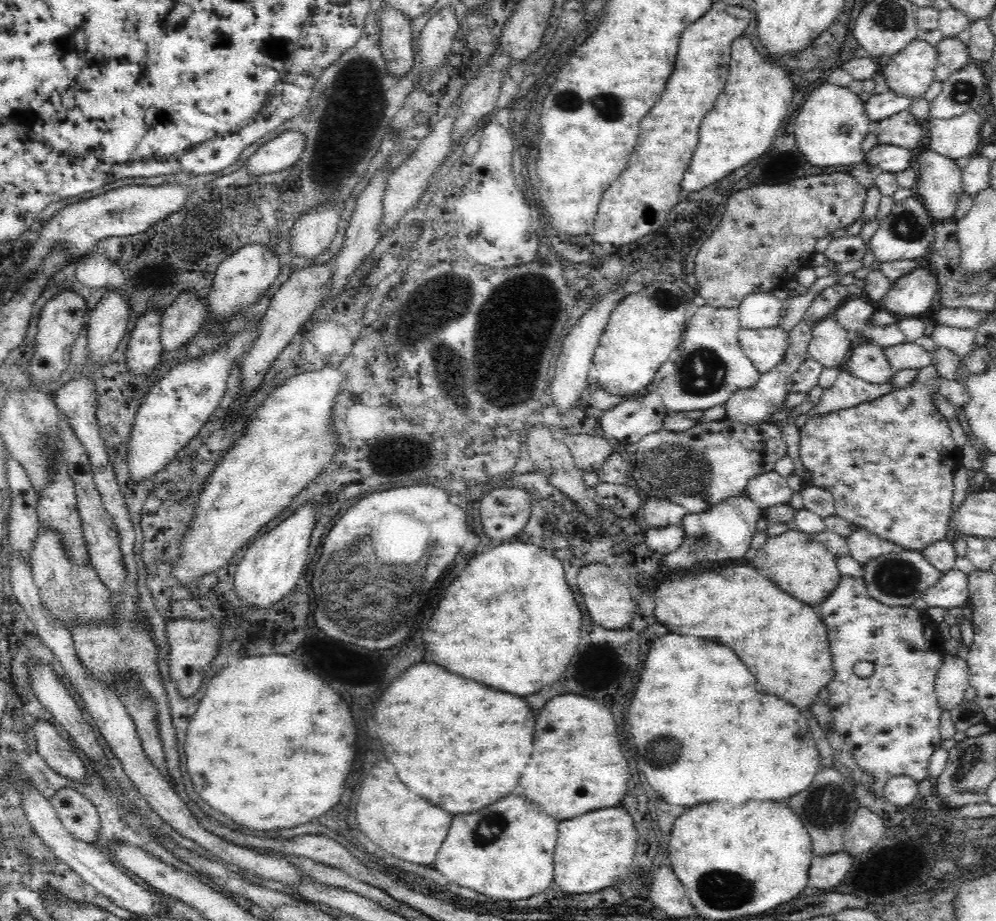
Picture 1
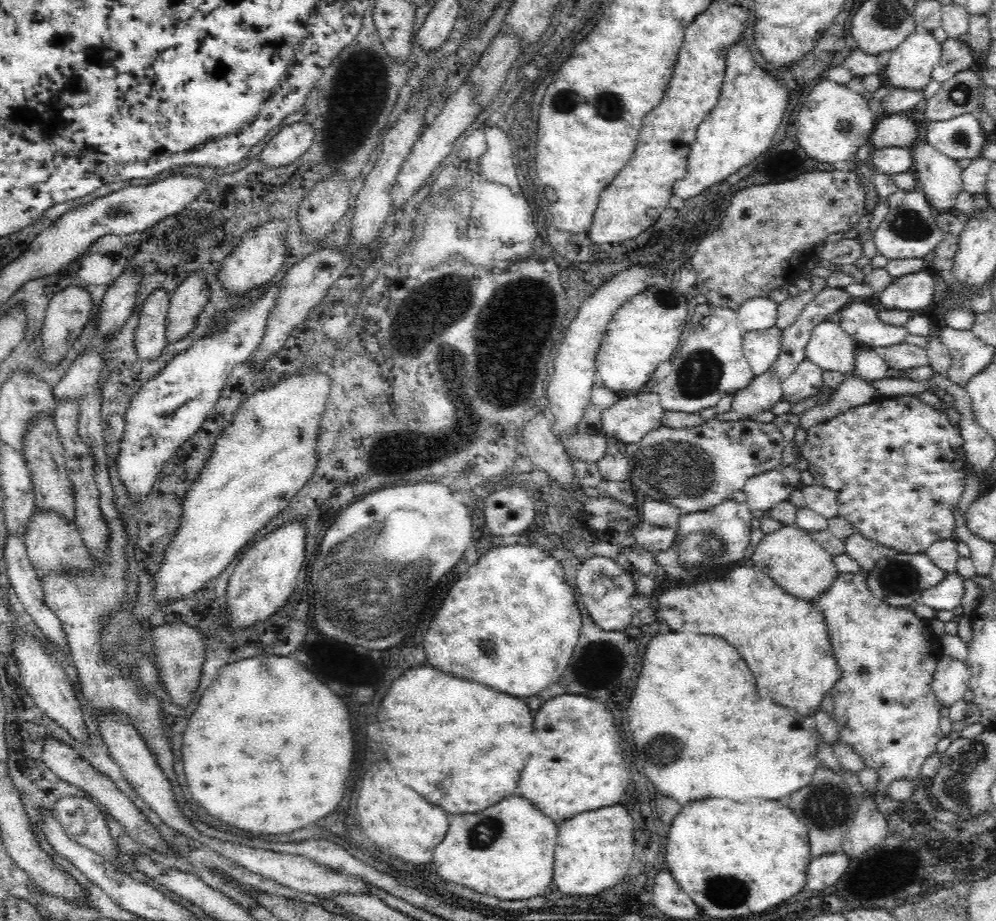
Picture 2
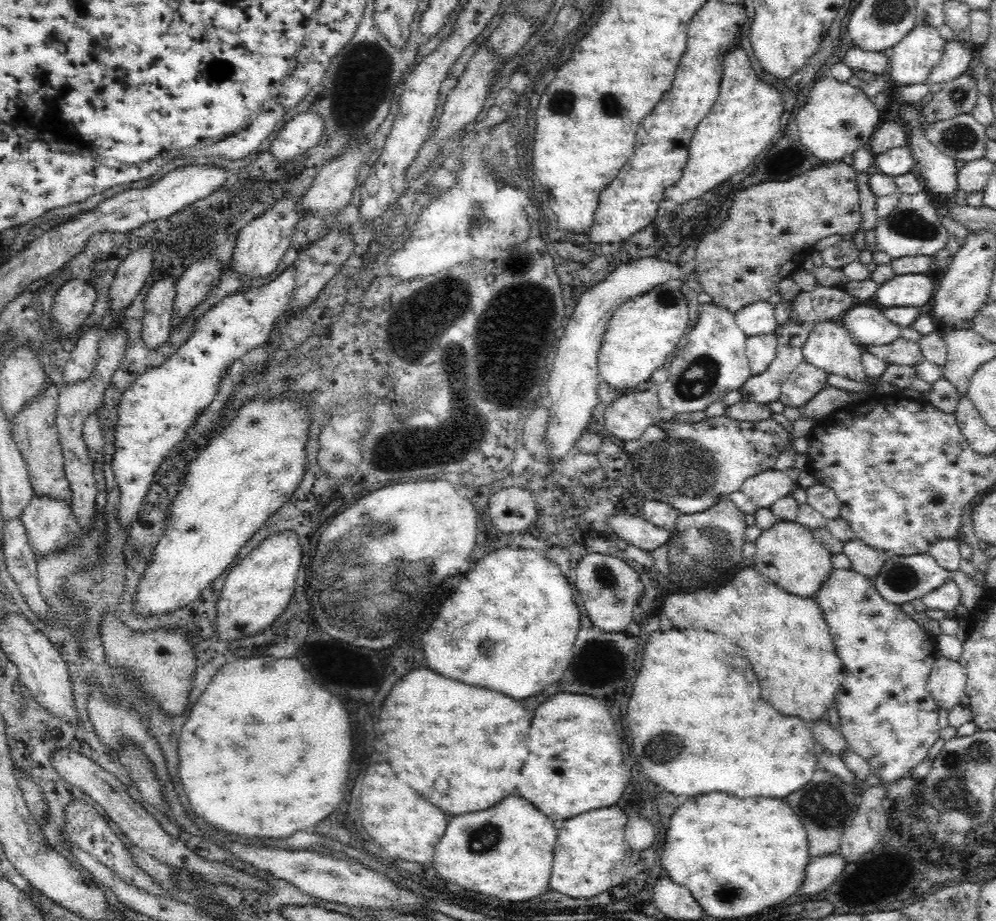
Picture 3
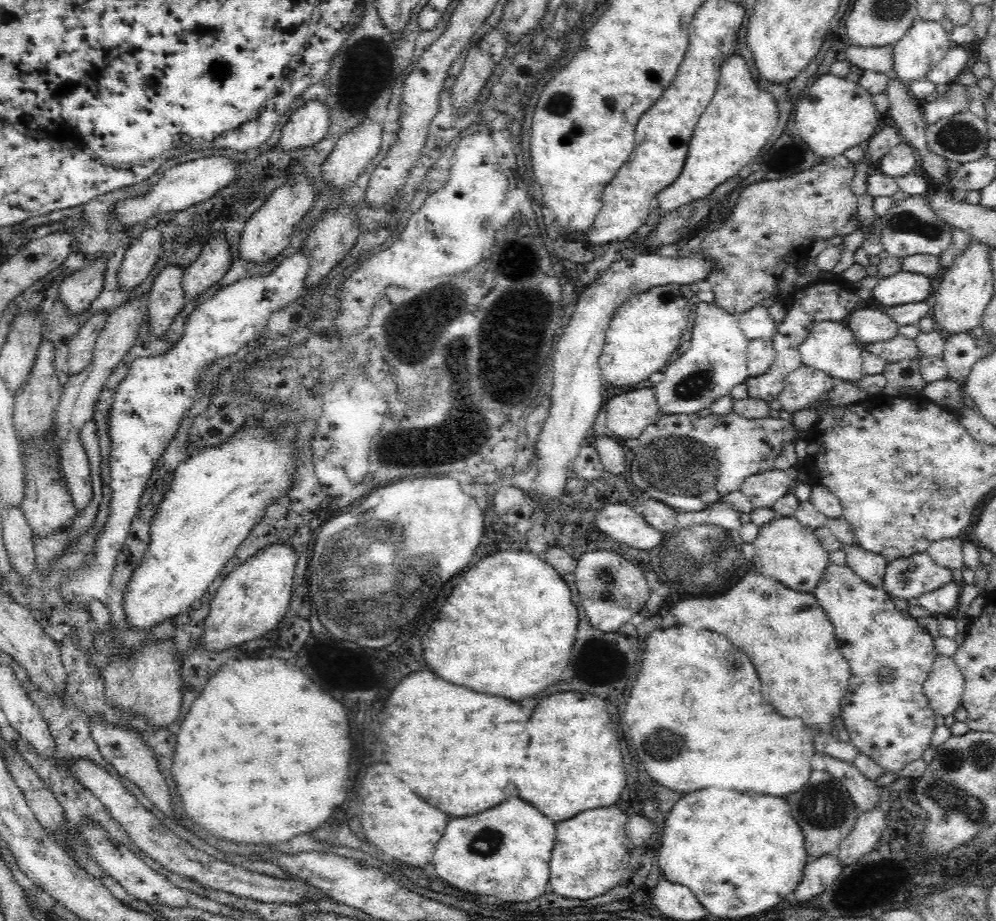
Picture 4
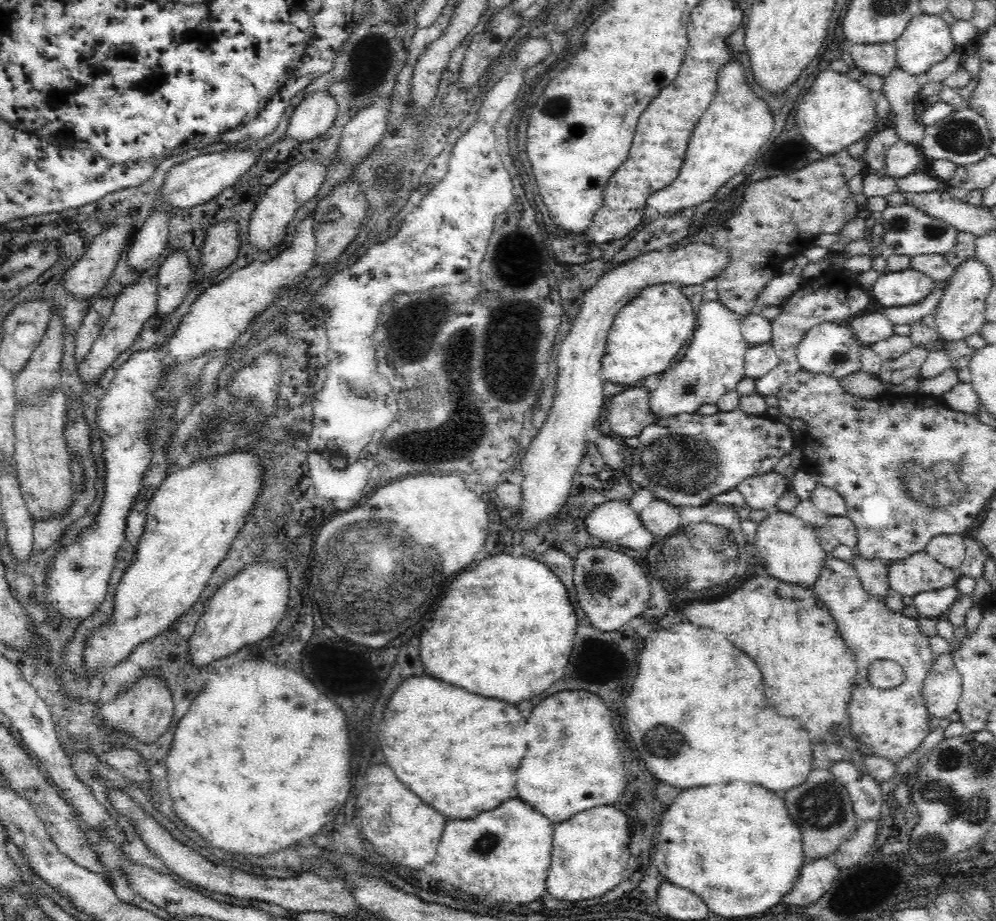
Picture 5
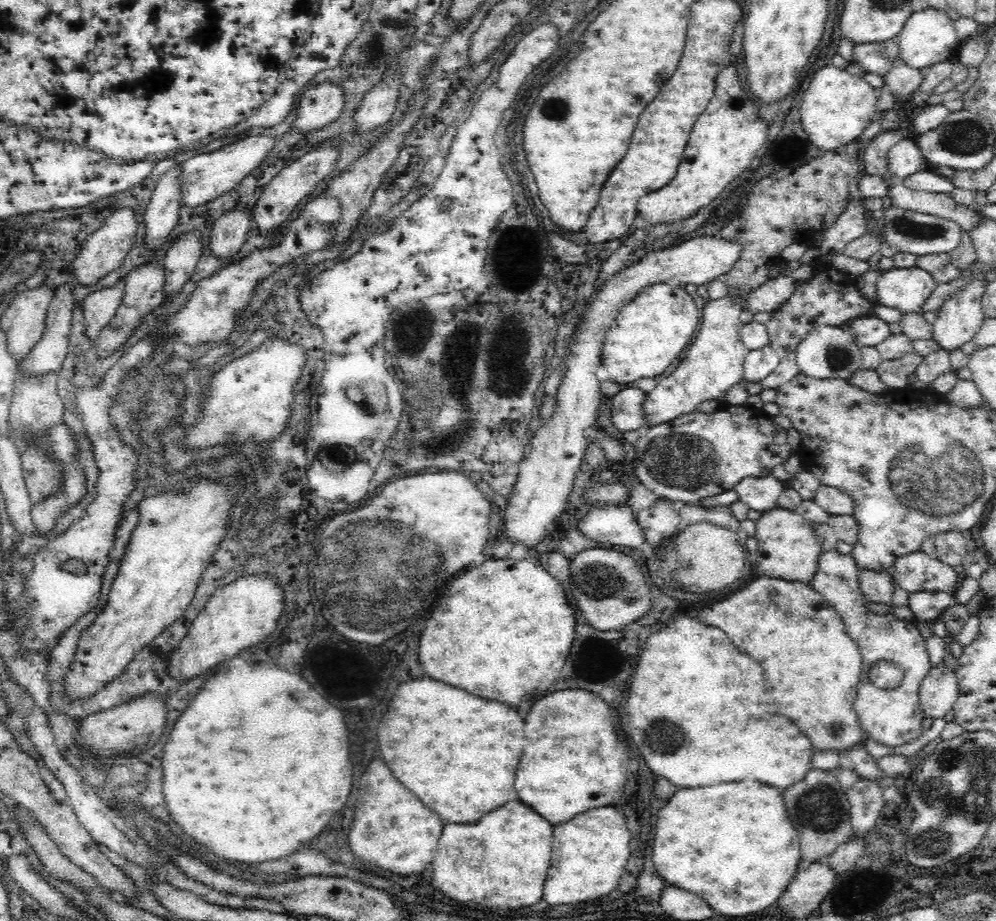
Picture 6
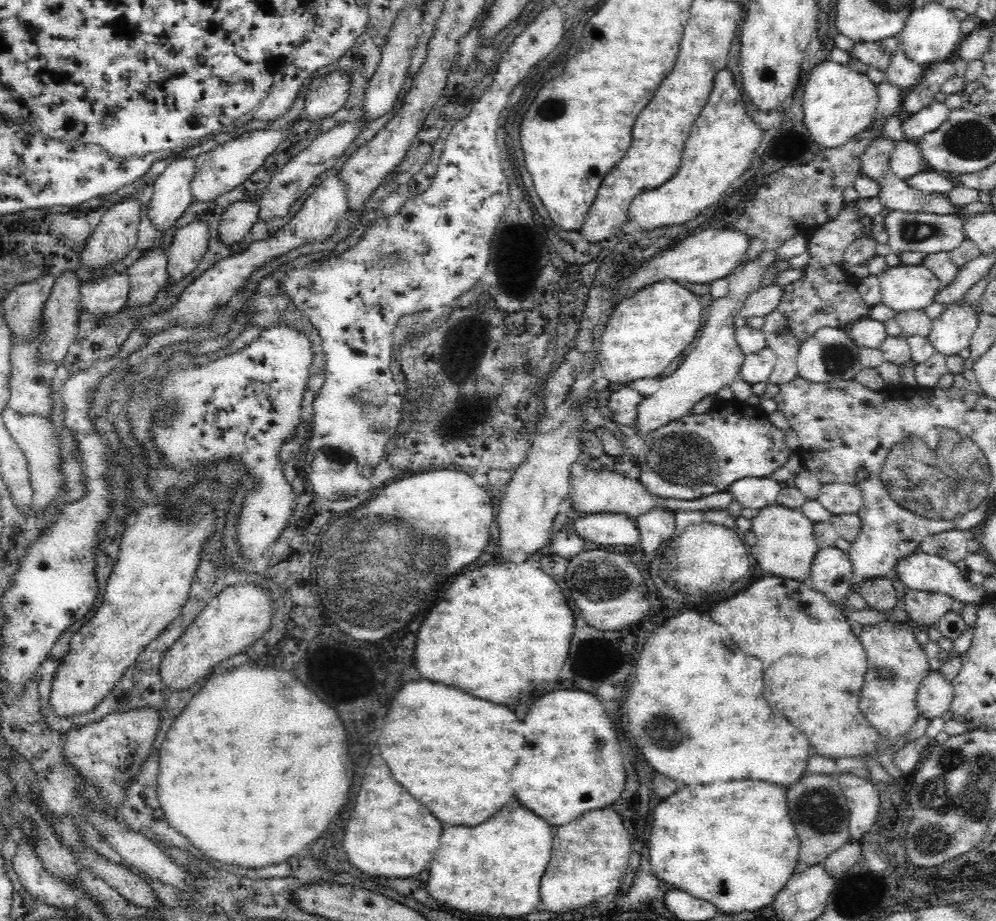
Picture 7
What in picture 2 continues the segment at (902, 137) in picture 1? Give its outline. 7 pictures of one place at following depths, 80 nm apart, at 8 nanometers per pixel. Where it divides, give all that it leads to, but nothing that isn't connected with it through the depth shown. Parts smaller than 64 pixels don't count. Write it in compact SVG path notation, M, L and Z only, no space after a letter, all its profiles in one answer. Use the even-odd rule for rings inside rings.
M898 113L877 120L870 146L874 149L899 147L911 150L918 137L919 131L910 113Z

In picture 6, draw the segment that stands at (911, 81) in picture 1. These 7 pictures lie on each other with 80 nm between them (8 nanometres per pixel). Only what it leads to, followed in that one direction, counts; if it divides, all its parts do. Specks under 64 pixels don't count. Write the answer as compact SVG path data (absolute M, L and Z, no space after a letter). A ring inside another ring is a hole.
M922 9L914 11L905 22L896 37L899 58L912 69L921 71L948 58L955 58L960 42L956 38L953 21L948 19L945 12L938 9Z

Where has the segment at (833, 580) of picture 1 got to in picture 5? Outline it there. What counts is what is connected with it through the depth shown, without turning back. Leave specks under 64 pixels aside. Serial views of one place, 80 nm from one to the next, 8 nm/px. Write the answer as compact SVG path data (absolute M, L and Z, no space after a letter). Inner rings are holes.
M769 511L768 517L757 524L754 546L754 574L768 575L793 586L812 588L818 580L827 553L821 547L815 527L785 511Z

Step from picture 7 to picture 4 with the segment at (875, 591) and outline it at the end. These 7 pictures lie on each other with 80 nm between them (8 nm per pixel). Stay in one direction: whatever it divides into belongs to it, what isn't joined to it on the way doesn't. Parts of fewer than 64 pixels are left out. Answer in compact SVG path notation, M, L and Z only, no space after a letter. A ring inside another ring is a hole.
M856 542L843 548L847 558L847 565L866 583L874 587L880 587L882 576L885 574L885 568L888 560L881 554L870 553Z

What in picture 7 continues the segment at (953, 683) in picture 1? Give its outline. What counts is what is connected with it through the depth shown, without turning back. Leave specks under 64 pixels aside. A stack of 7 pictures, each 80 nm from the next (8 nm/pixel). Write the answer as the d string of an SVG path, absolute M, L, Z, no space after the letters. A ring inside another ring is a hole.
M939 670L930 672L920 683L916 702L919 713L927 719L942 717L951 707L954 687Z

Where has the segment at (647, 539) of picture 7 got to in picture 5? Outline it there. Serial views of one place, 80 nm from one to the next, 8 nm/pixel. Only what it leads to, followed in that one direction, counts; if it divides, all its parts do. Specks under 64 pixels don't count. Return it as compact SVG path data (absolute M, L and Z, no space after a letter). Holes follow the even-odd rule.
M652 499L652 502L639 512L640 520L656 538L667 537L680 526L681 508L673 507L670 503Z

